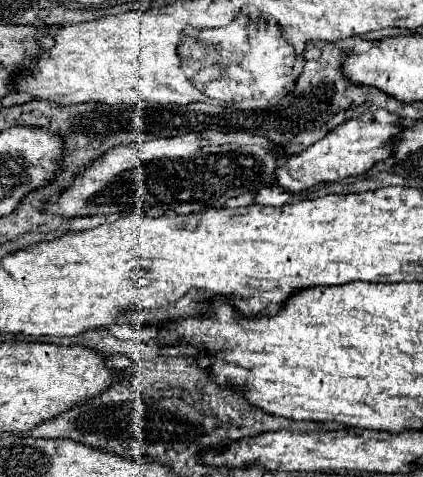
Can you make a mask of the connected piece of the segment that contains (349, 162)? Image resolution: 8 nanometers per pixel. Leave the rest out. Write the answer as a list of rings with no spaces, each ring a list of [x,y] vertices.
[[[386,110],[362,114],[362,118],[354,118],[350,122],[344,122],[342,126],[336,126],[330,134],[326,134],[326,138],[306,148],[302,154],[290,156],[288,162],[276,170],[276,182],[272,186],[278,186],[286,192],[302,192],[320,182],[334,182],[348,176],[364,174],[372,168],[374,162],[386,160],[390,156],[390,138],[398,132],[400,122],[398,118],[394,118],[394,114]]]

